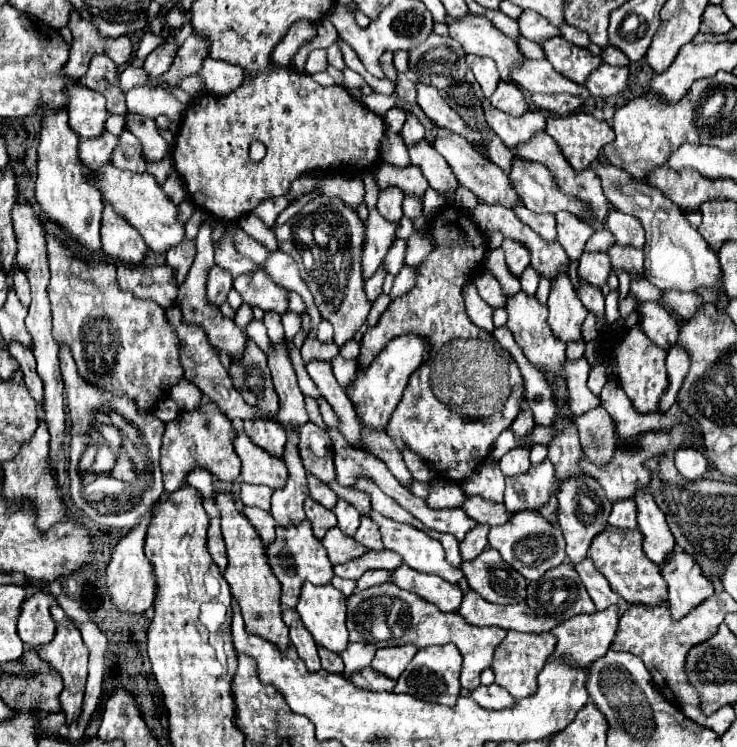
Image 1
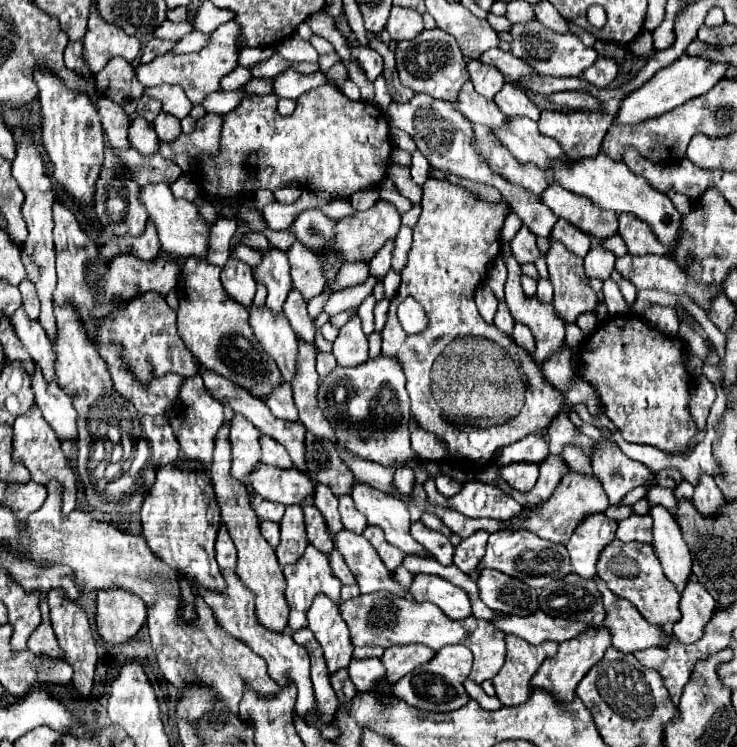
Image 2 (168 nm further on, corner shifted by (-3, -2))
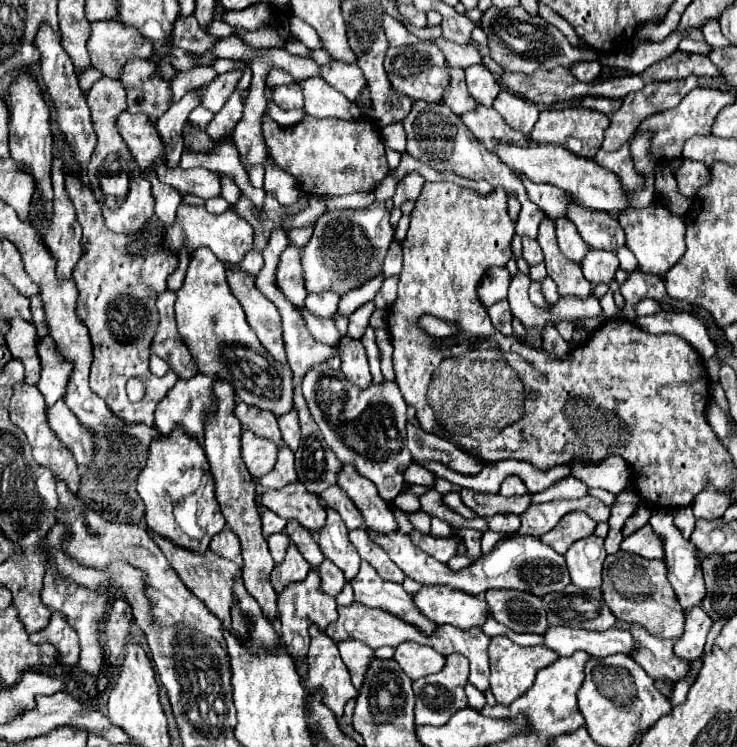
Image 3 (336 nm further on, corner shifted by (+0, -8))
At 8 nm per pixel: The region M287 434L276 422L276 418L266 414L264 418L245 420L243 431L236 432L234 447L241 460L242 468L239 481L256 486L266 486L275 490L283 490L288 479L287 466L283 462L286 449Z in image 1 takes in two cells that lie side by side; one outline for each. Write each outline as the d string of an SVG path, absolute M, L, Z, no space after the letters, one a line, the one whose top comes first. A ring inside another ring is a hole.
M266 414L264 418L245 420L243 430L256 447L261 447L273 457L283 458L287 434L274 416Z
M244 430L236 432L234 447L242 464L239 481L266 486L273 492L283 490L288 479L288 470L282 459L256 447Z

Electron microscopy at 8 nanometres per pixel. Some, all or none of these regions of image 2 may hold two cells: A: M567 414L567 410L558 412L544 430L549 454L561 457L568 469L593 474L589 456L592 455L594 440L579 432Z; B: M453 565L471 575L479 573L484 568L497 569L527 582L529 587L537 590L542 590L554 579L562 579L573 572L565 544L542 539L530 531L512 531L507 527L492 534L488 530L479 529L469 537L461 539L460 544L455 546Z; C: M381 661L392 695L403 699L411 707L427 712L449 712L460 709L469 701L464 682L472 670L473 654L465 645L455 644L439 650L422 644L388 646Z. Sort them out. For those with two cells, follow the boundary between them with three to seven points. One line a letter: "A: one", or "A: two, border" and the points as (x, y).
A: two, border (559, 455), (561, 450), (568, 443), (571, 443), (579, 447), (588, 456)
B: two, border (491, 534), (487, 538), (484, 554), (476, 569), (477, 572)
C: two, border (435, 650), (425, 663), (413, 668), (391, 684)

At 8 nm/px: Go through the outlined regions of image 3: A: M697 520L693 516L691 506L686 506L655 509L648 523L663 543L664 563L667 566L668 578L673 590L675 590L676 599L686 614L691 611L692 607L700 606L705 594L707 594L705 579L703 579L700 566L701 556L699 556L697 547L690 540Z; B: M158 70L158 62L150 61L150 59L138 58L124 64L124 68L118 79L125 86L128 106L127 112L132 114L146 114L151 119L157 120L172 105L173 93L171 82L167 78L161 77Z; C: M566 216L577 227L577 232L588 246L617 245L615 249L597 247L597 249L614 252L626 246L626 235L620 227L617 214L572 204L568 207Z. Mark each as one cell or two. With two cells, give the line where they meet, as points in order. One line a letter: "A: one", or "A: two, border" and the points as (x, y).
A: two, border (671, 509), (675, 528), (685, 539), (689, 540)
B: one
C: one

